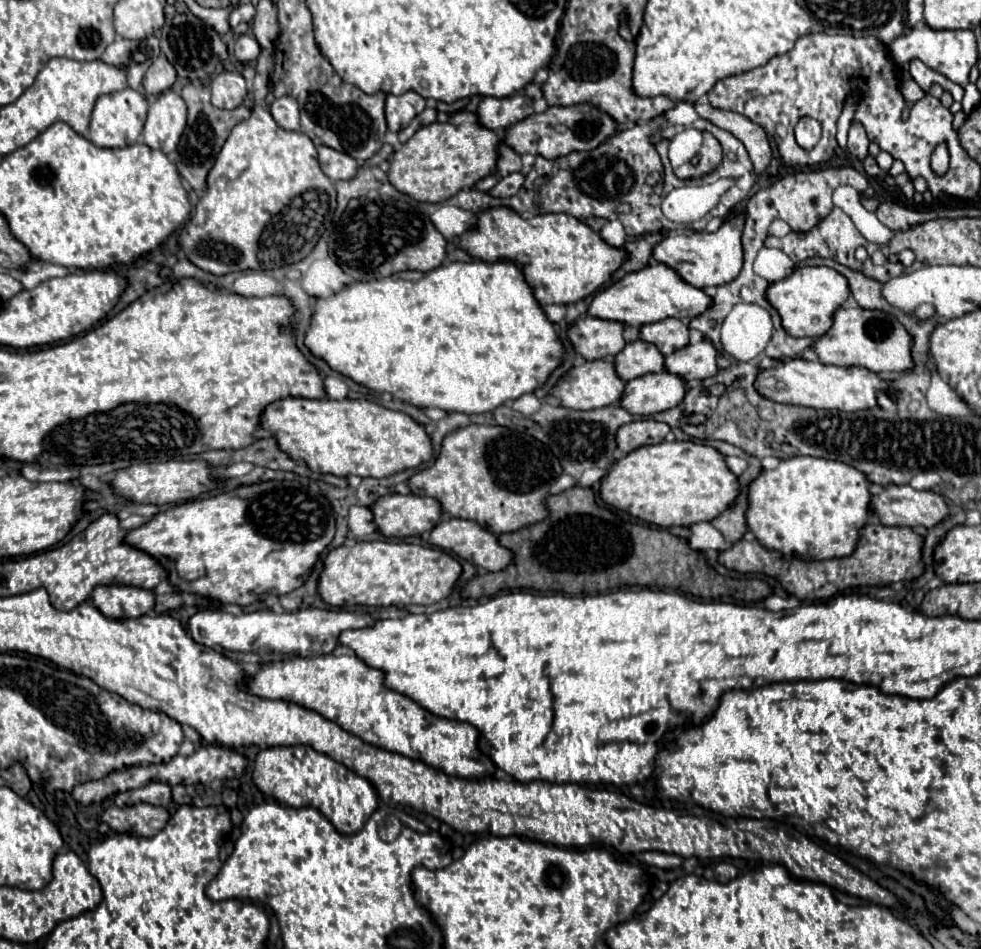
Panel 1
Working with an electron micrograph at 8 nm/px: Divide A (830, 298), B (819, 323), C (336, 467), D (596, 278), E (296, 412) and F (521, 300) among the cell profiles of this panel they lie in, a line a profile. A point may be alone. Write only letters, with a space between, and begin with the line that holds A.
A B
C E
D
F

